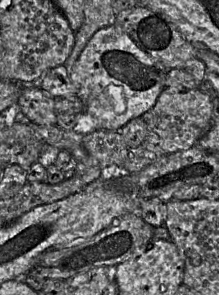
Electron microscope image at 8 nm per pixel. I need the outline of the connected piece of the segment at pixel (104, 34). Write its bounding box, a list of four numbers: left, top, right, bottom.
[69,23,167,131]

